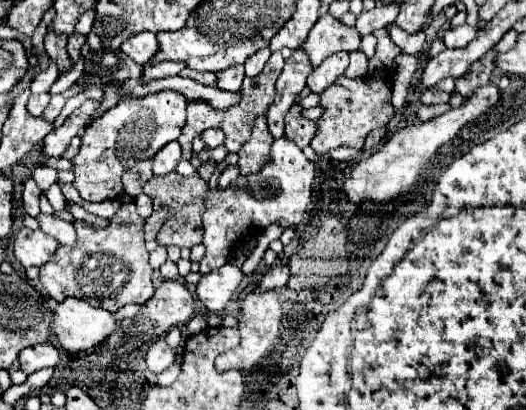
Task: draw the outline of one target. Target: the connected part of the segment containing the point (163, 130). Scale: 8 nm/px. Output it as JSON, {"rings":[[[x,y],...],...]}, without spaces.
{"rings":[[[162,90],[144,98],[126,98],[98,116],[82,138],[82,146],[74,162],[74,188],[86,202],[102,202],[124,194],[122,174],[132,164],[152,158],[164,144],[176,140],[186,122],[186,98],[174,90]]]}

